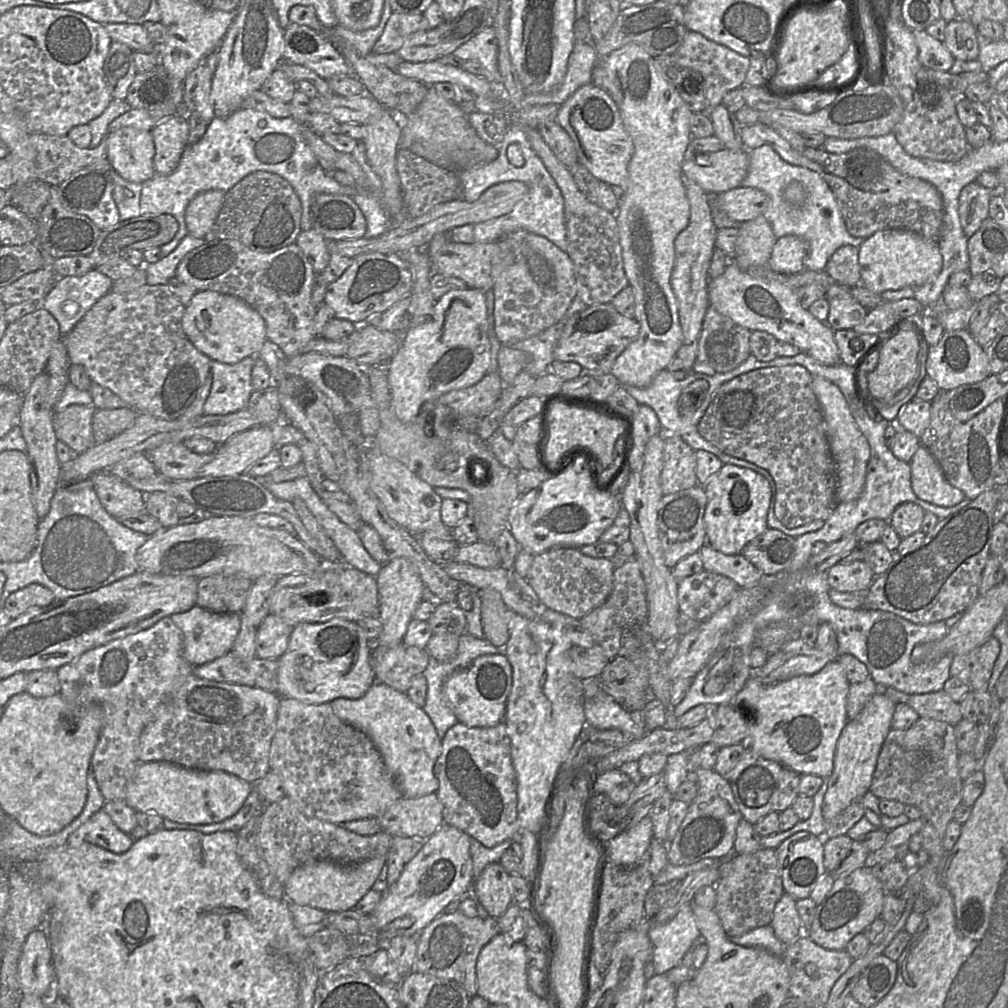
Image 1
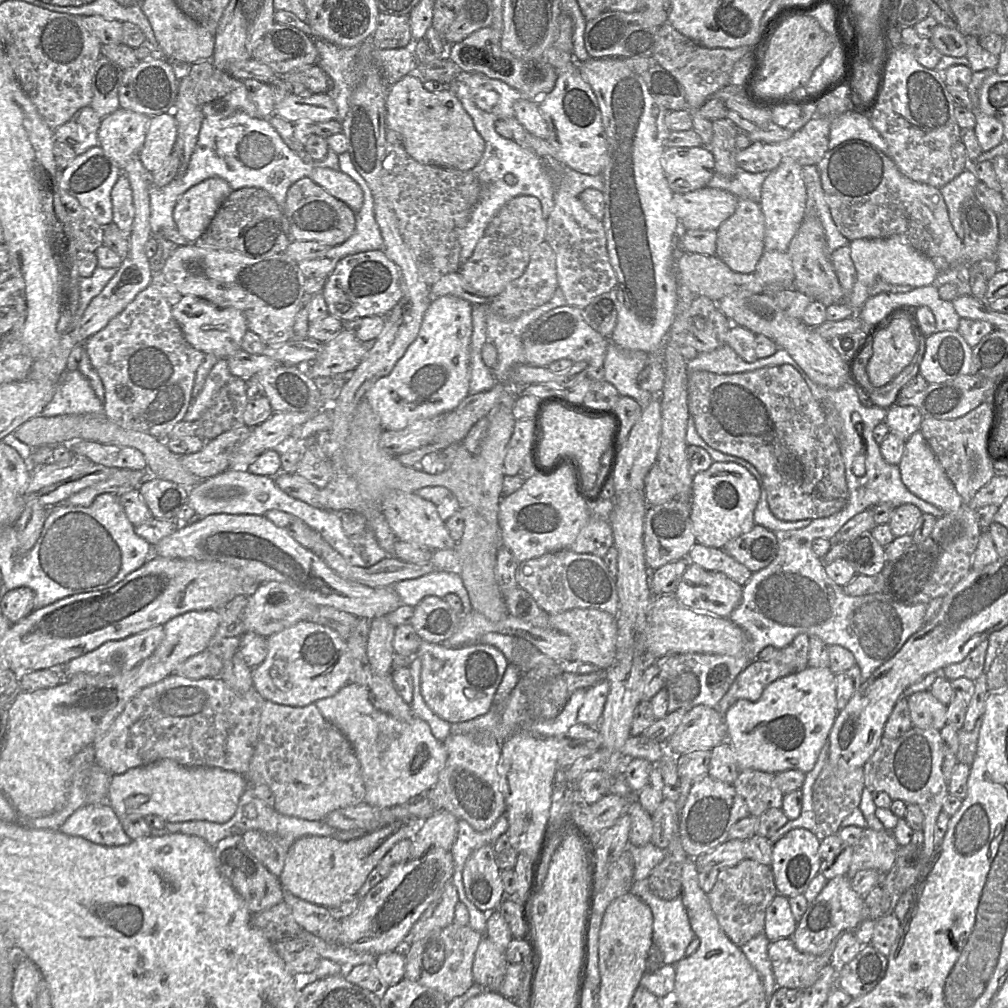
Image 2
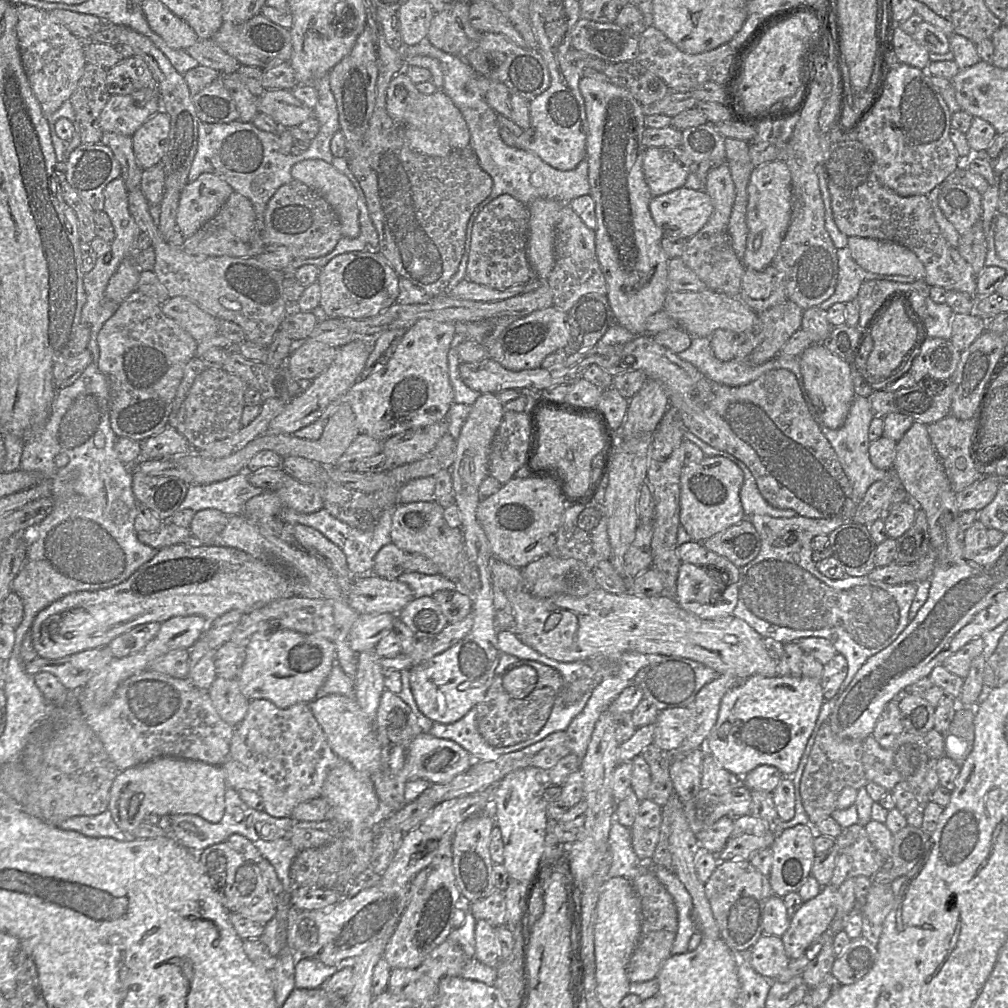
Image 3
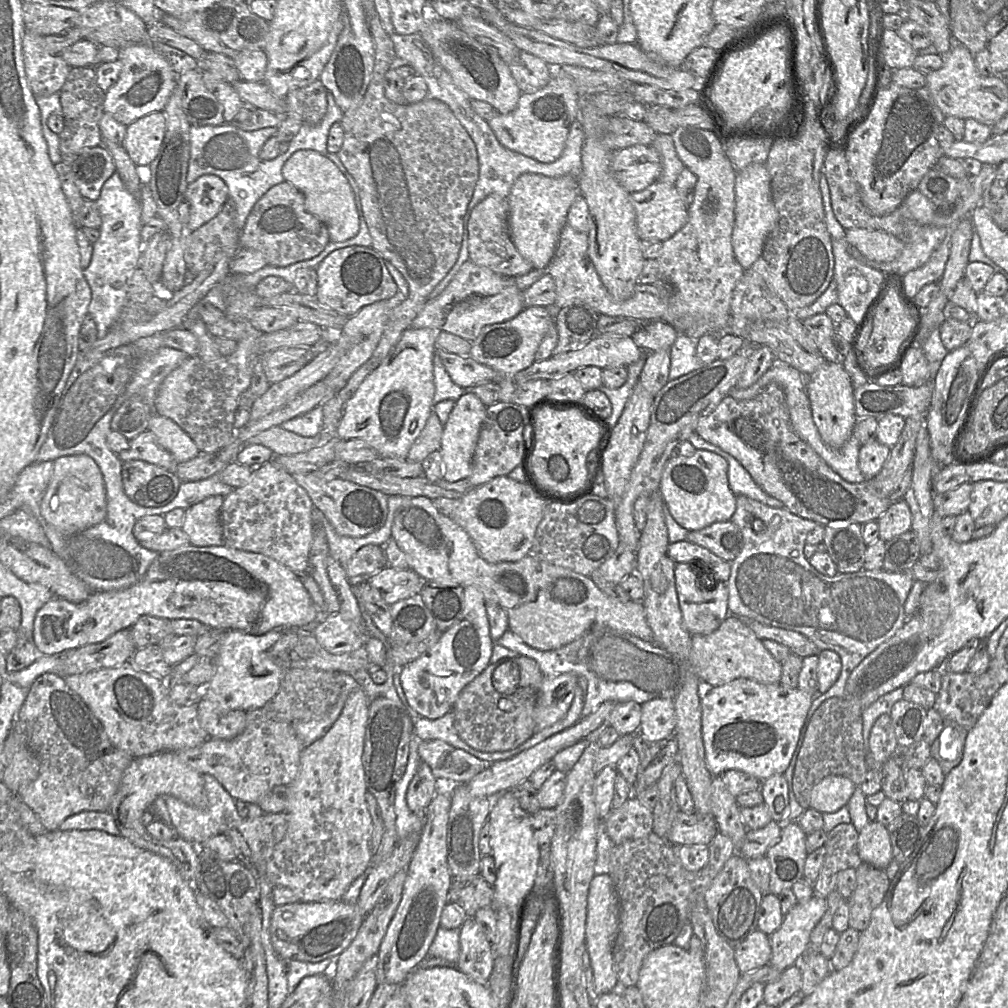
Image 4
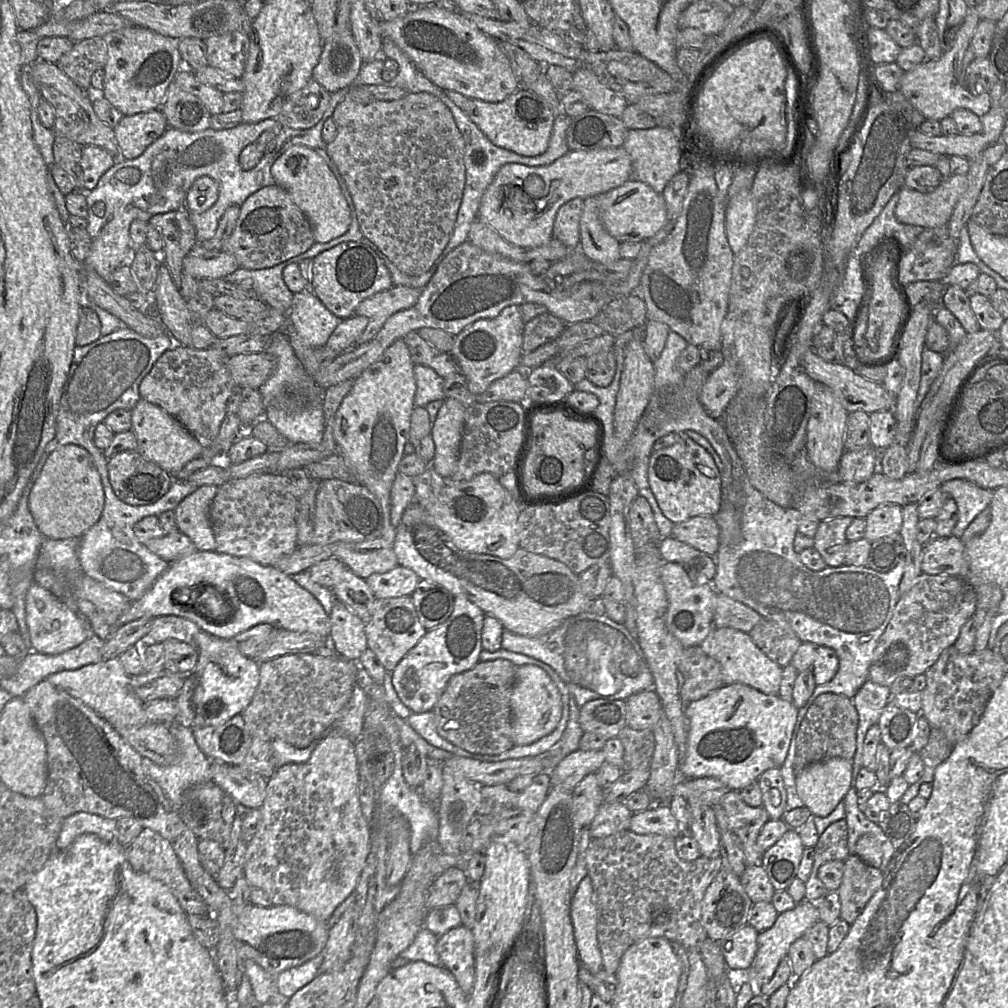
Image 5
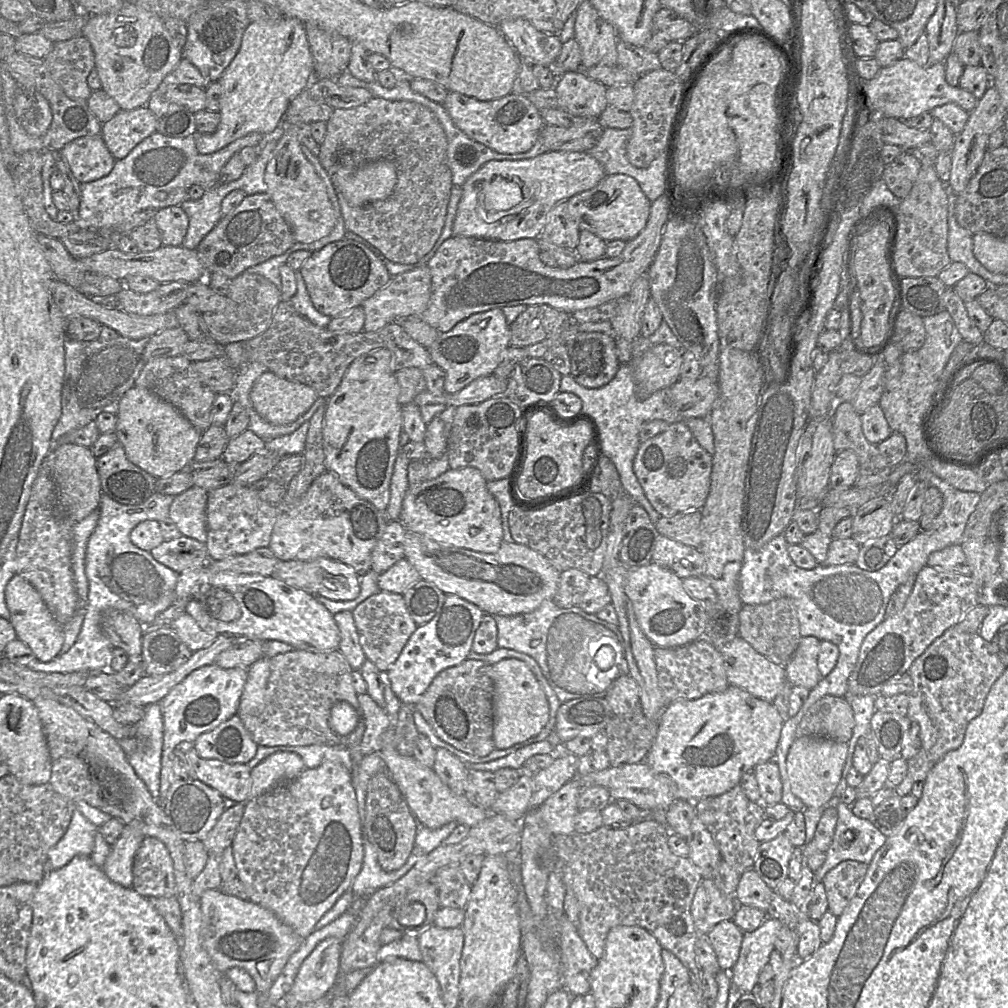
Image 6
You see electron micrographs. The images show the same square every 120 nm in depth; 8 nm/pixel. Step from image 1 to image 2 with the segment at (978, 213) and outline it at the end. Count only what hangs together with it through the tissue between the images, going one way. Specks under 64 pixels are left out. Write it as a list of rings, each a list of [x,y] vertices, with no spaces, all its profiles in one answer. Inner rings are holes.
[[[966,168],[940,189],[948,209],[951,225],[961,242],[964,238],[961,220],[962,205],[967,199],[974,197],[974,190],[978,182],[979,179],[975,174]]]

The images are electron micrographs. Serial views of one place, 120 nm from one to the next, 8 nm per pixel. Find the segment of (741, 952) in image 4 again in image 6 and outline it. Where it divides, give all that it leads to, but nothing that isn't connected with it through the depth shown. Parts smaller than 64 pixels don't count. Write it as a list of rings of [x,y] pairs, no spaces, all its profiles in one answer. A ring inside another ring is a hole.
[[[722,921],[707,934],[722,970],[731,970],[736,964],[743,936],[744,932],[733,921]]]

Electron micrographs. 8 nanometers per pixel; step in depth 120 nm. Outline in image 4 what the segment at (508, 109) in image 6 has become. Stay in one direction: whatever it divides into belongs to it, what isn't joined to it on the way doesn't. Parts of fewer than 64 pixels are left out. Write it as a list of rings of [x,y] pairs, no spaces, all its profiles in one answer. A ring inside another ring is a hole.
[[[552,69],[549,83],[542,89],[532,93],[521,93],[516,109],[509,114],[497,113],[488,124],[497,140],[505,148],[533,158],[542,163],[552,163],[562,154],[571,124],[579,118],[581,96],[577,94],[573,81],[560,69]]]

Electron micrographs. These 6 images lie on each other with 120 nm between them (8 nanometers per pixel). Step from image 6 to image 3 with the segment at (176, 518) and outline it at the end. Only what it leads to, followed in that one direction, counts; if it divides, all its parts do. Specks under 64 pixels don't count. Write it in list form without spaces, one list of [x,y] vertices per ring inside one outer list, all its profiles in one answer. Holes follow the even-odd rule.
[[[203,509],[194,513],[189,525],[191,539],[202,545],[211,545],[223,531],[228,515],[216,509]]]

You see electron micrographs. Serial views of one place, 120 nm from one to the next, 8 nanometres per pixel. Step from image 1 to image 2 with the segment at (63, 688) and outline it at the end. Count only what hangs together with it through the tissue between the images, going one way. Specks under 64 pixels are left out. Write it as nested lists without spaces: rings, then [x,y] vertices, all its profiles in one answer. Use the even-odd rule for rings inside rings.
[[[155,625],[147,630],[130,635],[124,639],[108,641],[100,647],[76,657],[63,665],[63,673],[70,678],[79,673],[117,675],[131,670],[148,658],[158,647],[164,637],[163,625]]]

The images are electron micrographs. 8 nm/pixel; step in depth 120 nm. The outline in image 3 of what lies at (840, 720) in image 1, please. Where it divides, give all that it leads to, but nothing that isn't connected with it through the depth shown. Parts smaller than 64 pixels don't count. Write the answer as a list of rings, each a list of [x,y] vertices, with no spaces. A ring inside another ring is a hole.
[[[751,675],[722,698],[706,752],[738,777],[760,765],[774,766],[784,776],[799,766],[825,701],[820,680],[805,676]]]

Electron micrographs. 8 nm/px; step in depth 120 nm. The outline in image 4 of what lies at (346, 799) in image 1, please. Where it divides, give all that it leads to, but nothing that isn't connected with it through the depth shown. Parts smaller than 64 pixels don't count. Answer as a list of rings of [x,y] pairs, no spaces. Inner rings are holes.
[[[259,708],[246,711],[245,729],[237,737],[229,740],[207,739],[198,746],[181,749],[175,753],[201,774],[214,776],[234,799],[258,805],[258,801],[273,788],[287,786],[294,780],[298,773],[300,754],[303,749],[304,746],[291,724],[269,719]]]

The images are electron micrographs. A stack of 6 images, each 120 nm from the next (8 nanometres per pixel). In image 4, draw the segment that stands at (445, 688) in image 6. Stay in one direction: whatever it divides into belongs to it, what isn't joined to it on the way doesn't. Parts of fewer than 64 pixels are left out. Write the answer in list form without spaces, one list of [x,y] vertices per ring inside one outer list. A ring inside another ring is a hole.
[[[520,655],[506,661],[515,662],[520,671],[520,681],[512,694],[502,694],[494,688],[492,676],[500,664],[490,663],[461,690],[451,711],[458,736],[467,745],[481,752],[512,750],[535,733],[534,712],[544,675],[538,663],[529,657]]]

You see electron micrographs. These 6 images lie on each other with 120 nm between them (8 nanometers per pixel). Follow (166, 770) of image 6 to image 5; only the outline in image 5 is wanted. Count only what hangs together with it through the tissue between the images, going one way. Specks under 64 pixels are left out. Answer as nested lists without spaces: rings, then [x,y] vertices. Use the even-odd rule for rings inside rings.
[[[201,630],[195,641],[198,663],[186,675],[184,685],[175,697],[178,713],[173,722],[188,728],[218,726],[241,714],[249,705],[259,685],[260,665],[243,655],[232,639],[221,639]]]

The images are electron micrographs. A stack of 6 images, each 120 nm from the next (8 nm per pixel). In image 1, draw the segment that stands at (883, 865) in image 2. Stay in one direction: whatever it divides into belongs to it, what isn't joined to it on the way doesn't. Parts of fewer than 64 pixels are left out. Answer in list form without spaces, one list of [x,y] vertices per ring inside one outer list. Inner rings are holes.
[[[924,818],[910,820],[908,823],[888,831],[884,845],[876,851],[870,851],[865,865],[871,867],[878,863],[902,860],[909,852],[910,838],[920,832],[925,822]]]

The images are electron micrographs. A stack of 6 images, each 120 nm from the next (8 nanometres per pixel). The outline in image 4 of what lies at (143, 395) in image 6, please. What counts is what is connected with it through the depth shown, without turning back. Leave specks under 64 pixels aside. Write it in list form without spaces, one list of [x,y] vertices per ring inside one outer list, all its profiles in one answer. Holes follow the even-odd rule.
[[[154,413],[148,423],[148,430],[156,436],[161,447],[169,451],[177,463],[195,458],[199,449],[192,438],[173,420]]]

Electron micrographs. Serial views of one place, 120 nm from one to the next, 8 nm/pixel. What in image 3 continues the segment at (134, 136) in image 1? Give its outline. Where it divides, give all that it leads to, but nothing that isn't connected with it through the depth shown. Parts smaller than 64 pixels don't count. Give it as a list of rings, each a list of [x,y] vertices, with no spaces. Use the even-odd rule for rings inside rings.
[[[148,92],[110,95],[101,111],[99,125],[102,132],[131,137],[148,118],[160,110],[160,97]]]

